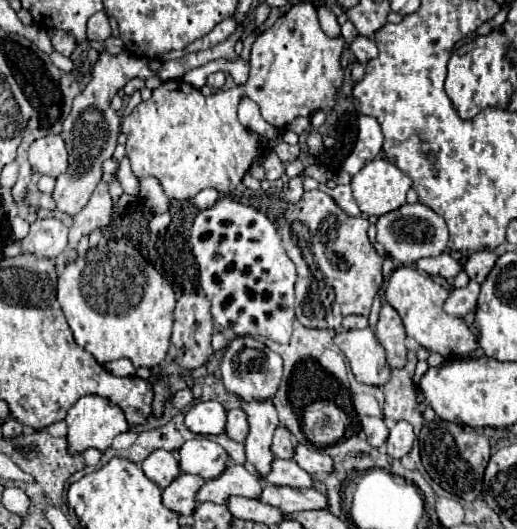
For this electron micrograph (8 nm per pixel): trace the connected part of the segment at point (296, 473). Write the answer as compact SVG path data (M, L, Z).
M276 459L274 461L274 473L264 479L268 485L288 485L288 487L298 487L306 489L314 485L314 475L306 473L294 459Z

